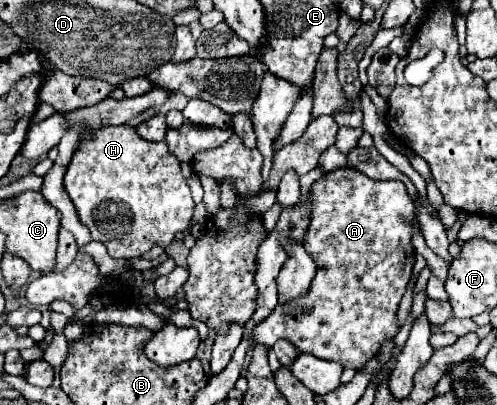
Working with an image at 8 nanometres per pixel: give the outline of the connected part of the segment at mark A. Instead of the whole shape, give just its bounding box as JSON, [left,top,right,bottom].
[252,166,414,370]

